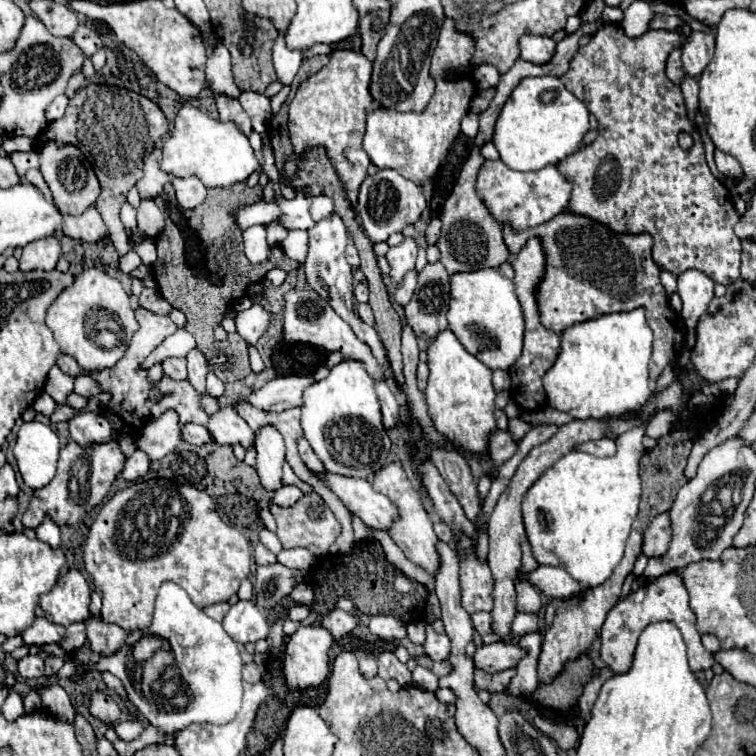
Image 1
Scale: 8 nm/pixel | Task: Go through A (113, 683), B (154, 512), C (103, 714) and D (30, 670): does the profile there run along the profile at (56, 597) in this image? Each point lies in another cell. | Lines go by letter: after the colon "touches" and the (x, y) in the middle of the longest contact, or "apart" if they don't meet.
A: apart
B: touches (89, 580)
C: apart
D: apart

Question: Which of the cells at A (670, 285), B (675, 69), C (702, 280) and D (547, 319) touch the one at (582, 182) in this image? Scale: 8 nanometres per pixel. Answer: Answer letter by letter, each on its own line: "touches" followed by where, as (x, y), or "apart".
A: touches (669, 270)
B: touches (665, 67)
C: touches (702, 272)
D: touches (620, 232)

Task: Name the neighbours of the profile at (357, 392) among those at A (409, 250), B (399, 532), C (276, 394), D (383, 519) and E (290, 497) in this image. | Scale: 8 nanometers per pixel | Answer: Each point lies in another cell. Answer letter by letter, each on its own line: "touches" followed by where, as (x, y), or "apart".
A: apart
B: touches (377, 472)
C: touches (302, 393)
D: touches (346, 476)
E: apart

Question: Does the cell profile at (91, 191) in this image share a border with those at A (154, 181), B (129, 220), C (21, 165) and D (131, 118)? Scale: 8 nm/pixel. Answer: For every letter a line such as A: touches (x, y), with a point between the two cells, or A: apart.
A: apart
B: apart
C: touches (39, 158)
D: touches (86, 162)

